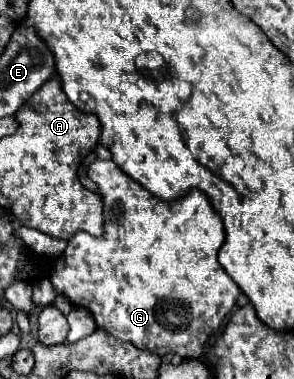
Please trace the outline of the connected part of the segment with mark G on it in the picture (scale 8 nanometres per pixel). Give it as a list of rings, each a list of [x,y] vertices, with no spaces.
[[[101,159],[89,165],[87,175],[97,183],[105,203],[105,231],[101,237],[79,231],[67,241],[67,249],[57,257],[51,269],[53,287],[73,305],[89,309],[97,327],[121,341],[133,343],[137,349],[147,349],[159,357],[179,355],[183,359],[205,359],[205,347],[211,335],[221,327],[241,295],[237,283],[217,261],[225,231],[207,195],[195,189],[179,201],[157,199],[117,169],[113,161]]]

